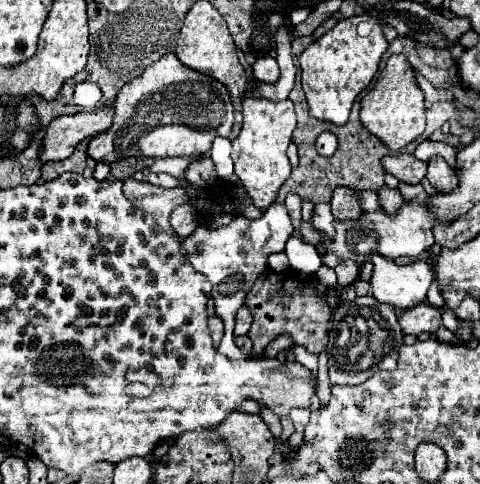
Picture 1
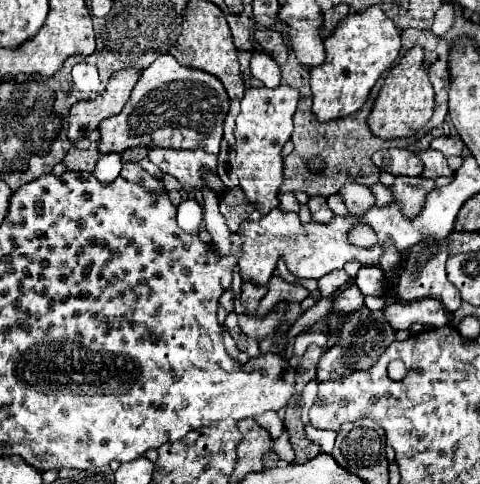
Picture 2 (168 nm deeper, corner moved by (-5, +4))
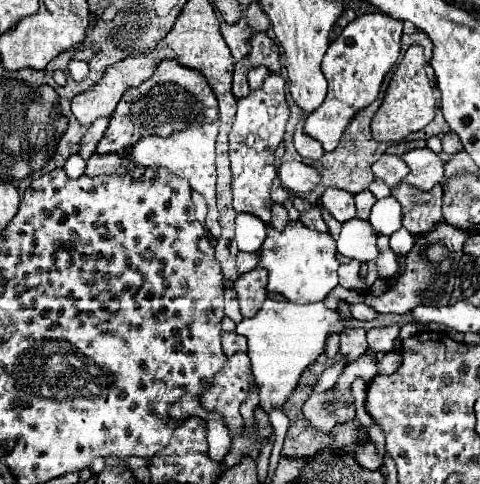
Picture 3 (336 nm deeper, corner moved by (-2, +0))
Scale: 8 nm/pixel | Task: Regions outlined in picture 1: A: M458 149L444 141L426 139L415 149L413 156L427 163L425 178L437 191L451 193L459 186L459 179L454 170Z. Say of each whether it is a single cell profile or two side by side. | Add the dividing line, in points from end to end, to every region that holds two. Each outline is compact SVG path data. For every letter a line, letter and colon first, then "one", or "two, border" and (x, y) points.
A: two, border (426, 162), (433, 156), (441, 156), (452, 167)

